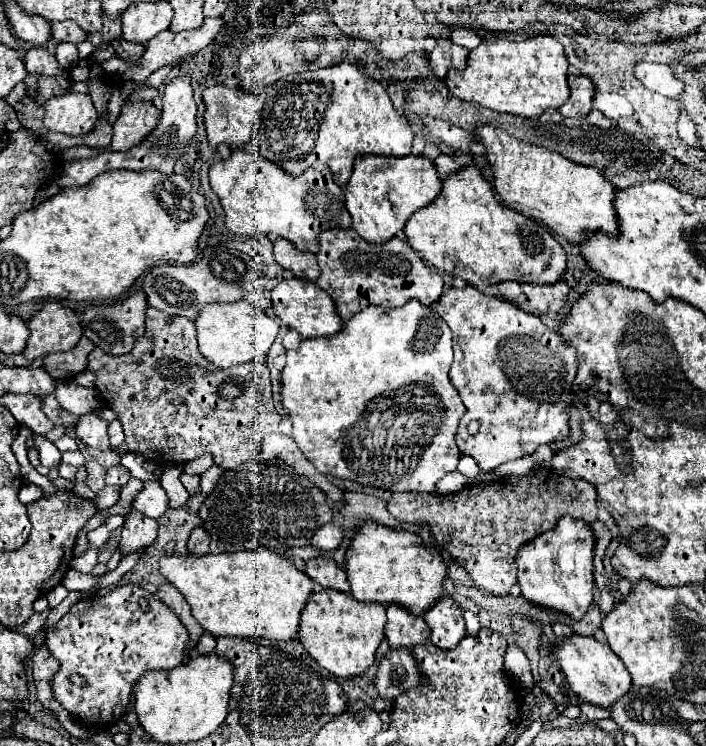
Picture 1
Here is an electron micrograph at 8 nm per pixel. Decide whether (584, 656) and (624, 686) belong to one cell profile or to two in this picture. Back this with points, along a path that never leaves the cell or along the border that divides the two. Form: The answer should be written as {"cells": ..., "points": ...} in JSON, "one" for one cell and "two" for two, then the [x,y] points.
{"cells":"one","points":[[624,685]]}

